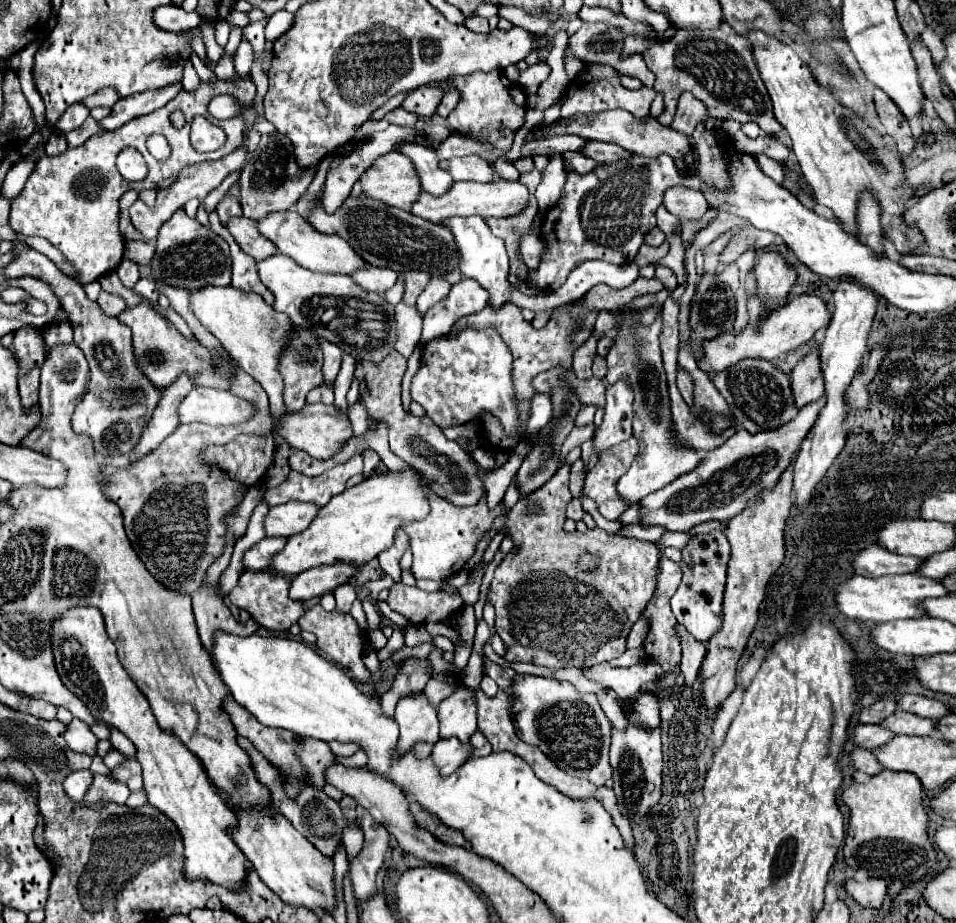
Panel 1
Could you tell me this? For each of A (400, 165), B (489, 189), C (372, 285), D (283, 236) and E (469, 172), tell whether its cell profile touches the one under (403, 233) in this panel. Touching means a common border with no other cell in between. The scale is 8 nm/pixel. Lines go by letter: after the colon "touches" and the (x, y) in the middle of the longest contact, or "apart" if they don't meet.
A: touches (384, 203)
B: touches (423, 218)
C: touches (384, 267)
D: touches (339, 237)
E: apart

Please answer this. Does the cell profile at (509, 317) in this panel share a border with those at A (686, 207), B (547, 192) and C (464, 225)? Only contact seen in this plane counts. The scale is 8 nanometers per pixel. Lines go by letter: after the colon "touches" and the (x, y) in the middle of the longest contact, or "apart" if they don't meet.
A: apart
B: apart
C: touches (498, 306)

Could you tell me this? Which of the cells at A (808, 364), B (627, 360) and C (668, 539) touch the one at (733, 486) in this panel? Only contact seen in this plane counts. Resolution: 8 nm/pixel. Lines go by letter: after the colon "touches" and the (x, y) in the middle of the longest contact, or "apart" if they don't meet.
A: touches (811, 401)
B: touches (674, 479)
C: touches (677, 530)

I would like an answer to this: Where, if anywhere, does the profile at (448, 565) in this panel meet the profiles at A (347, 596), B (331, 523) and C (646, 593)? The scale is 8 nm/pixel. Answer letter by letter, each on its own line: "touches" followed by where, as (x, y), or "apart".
A: apart
B: touches (427, 512)
C: touches (482, 538)

